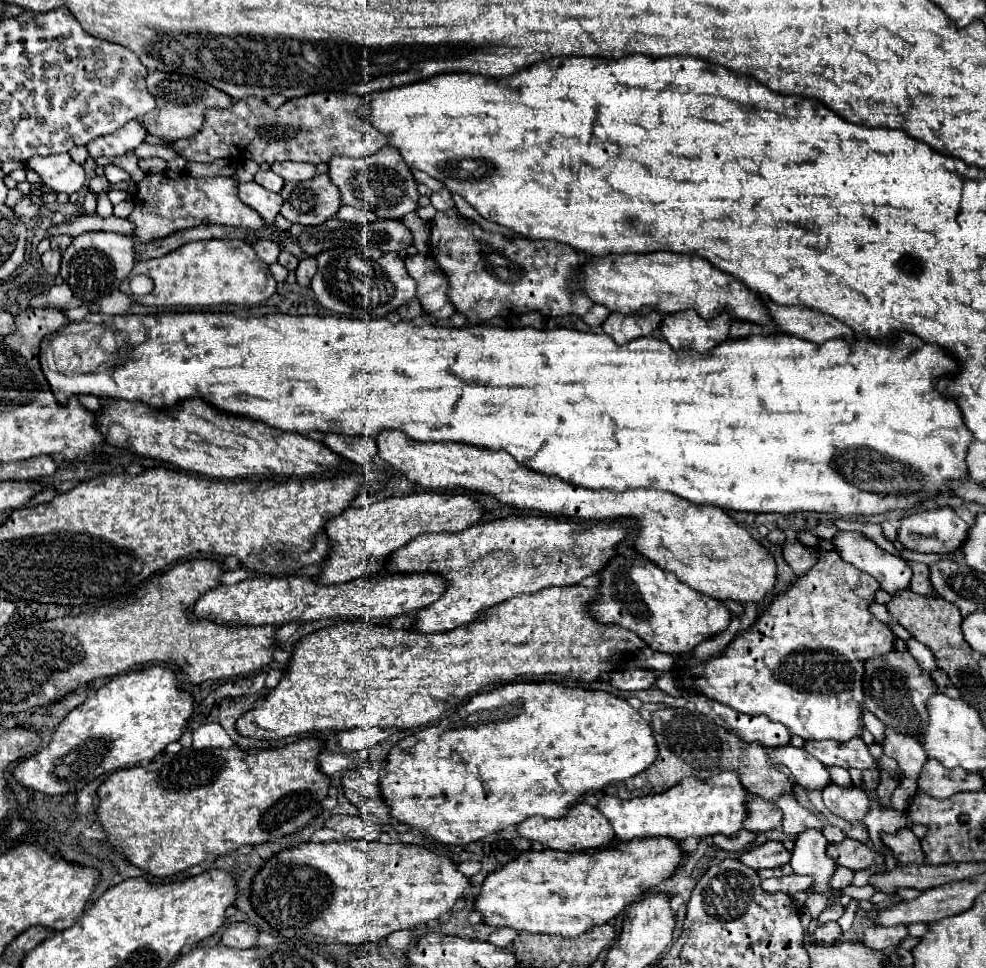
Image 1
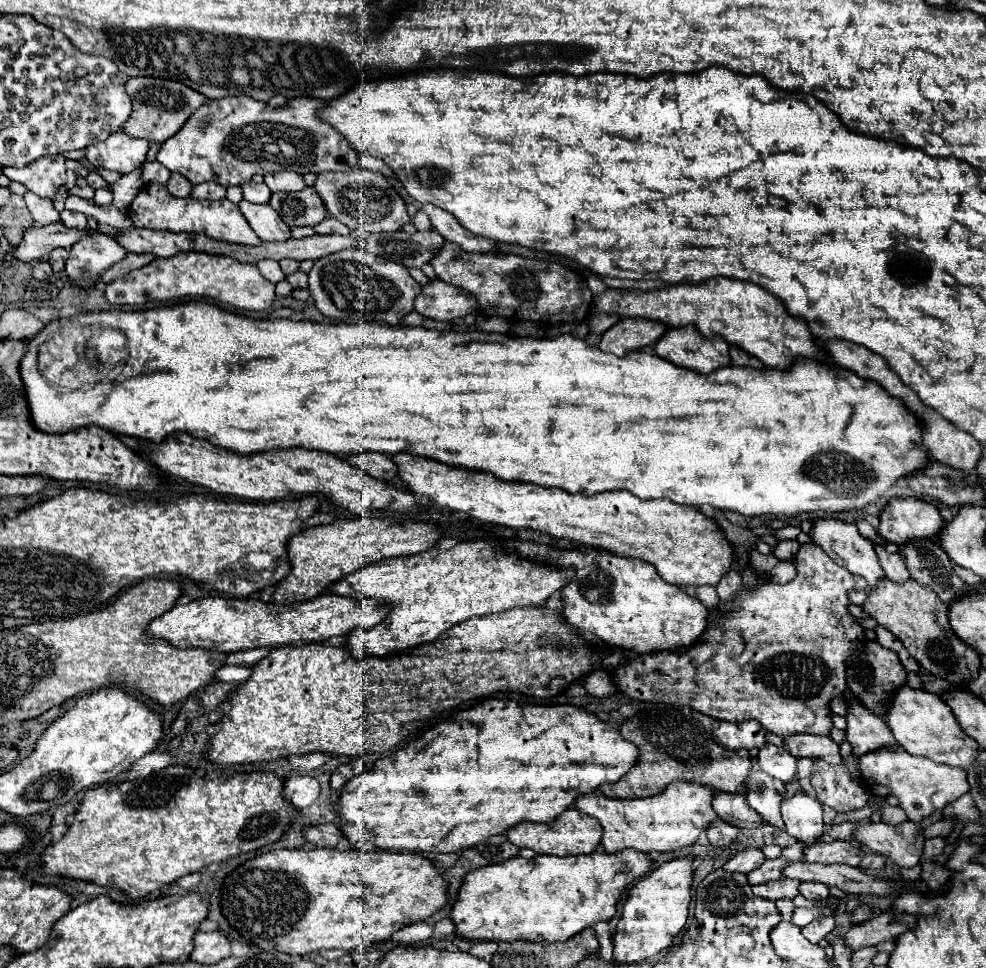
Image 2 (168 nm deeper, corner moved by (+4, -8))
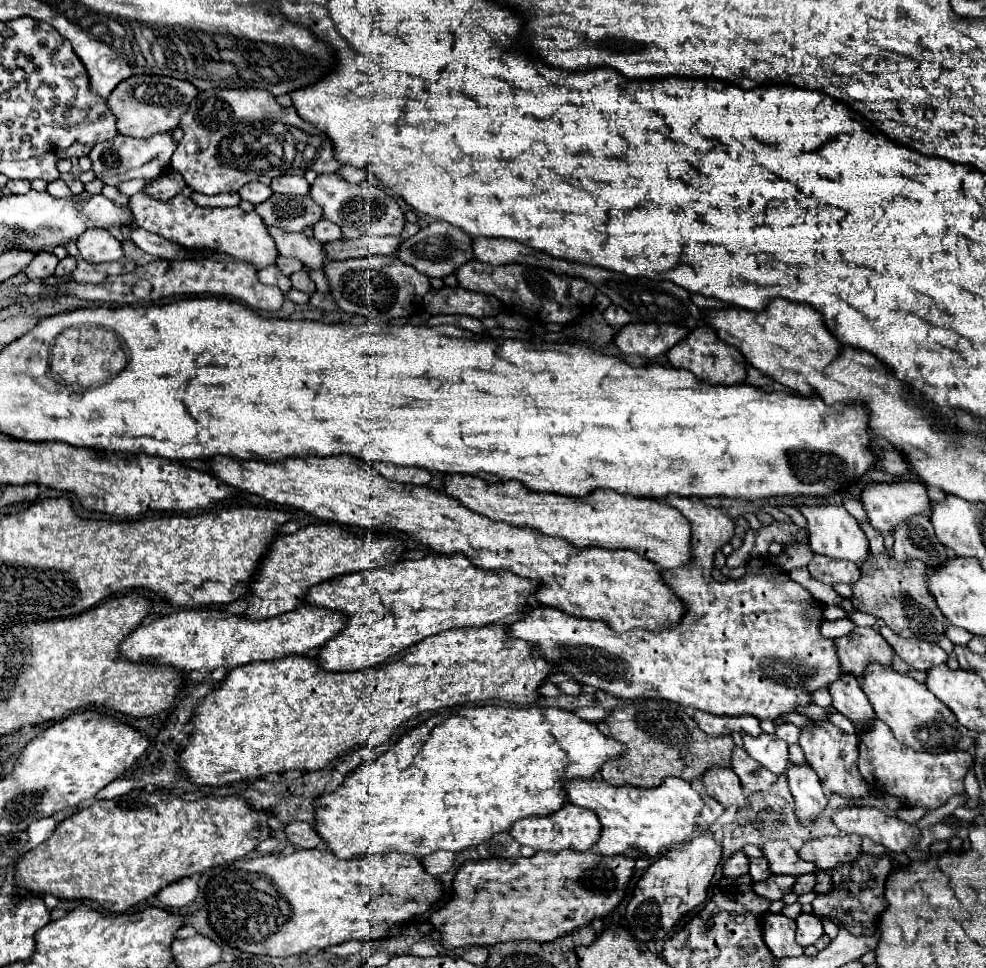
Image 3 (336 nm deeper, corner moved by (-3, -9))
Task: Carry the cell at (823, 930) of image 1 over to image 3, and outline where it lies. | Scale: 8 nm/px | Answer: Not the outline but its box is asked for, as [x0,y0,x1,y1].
[796,913,824,947]

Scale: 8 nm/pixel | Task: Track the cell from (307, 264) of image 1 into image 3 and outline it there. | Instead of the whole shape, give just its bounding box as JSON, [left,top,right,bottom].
[290,271,316,295]

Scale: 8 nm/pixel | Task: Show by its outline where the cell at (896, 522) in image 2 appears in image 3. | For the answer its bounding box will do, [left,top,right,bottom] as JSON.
[860,479,930,533]

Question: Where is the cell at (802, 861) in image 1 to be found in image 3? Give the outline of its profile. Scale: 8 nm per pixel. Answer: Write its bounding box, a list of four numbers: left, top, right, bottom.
[786,763,828,823]

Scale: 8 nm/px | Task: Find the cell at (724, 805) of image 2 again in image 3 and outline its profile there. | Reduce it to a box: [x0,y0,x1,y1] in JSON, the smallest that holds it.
[702,767,748,807]

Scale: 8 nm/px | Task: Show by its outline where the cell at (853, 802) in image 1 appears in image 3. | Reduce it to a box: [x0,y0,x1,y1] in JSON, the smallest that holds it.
[800,719,870,797]

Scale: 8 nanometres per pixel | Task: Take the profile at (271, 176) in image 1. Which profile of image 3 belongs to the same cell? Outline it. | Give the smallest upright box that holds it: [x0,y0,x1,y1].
[238,181,272,205]

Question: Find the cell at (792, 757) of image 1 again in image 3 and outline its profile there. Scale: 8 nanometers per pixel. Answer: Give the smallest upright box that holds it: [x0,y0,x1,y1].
[742,733,788,775]

